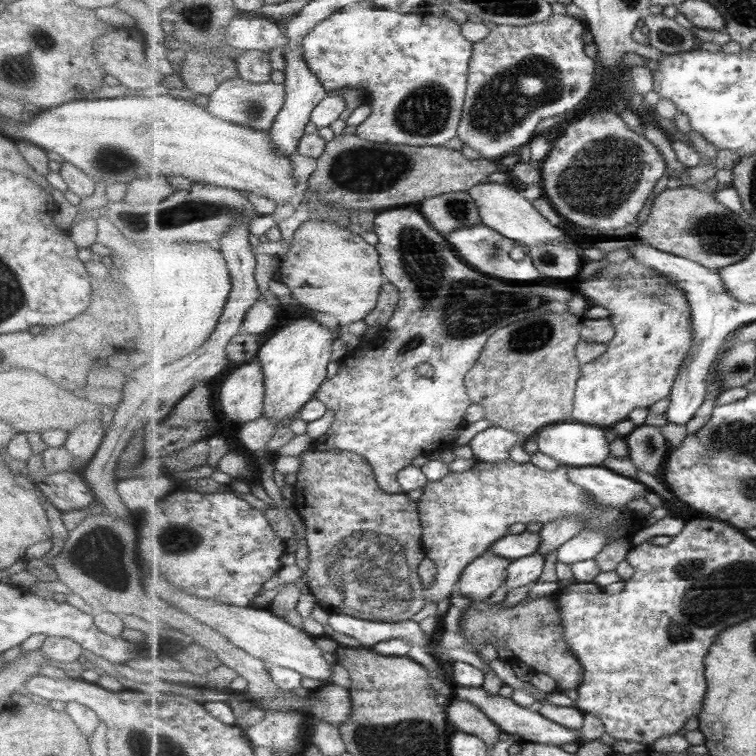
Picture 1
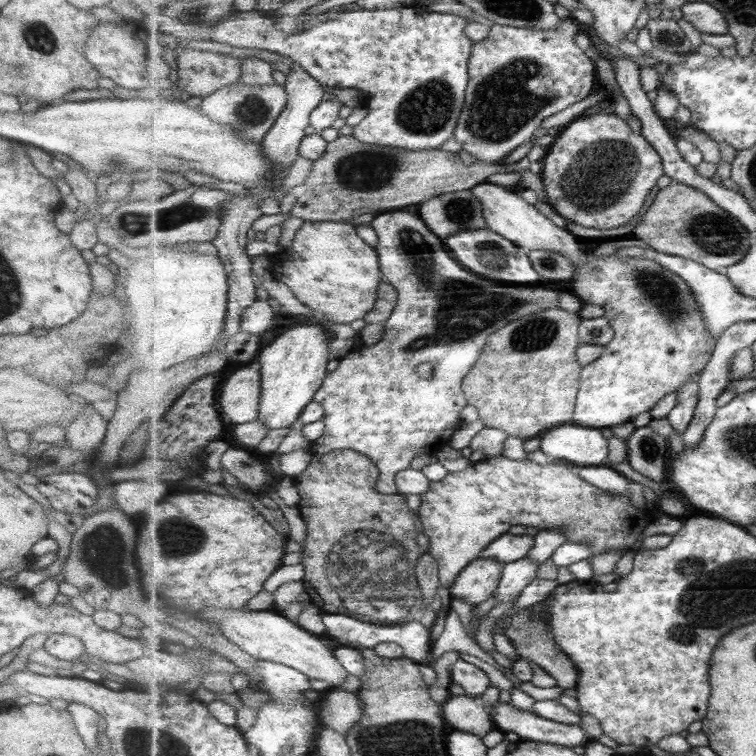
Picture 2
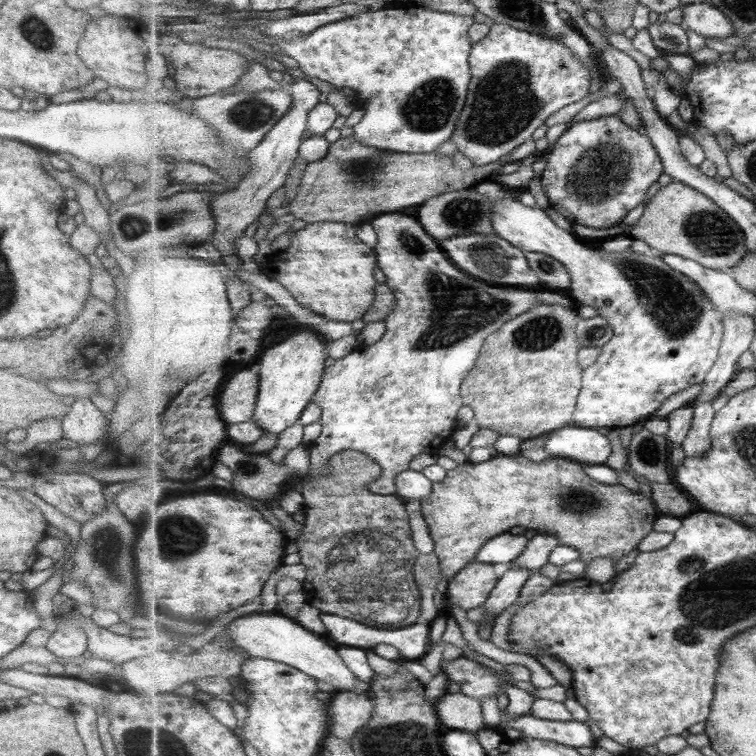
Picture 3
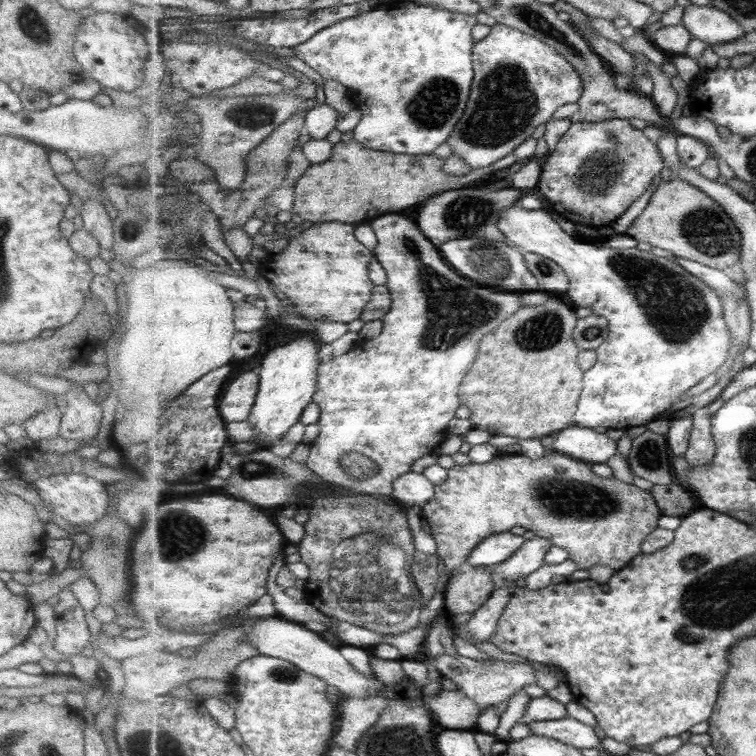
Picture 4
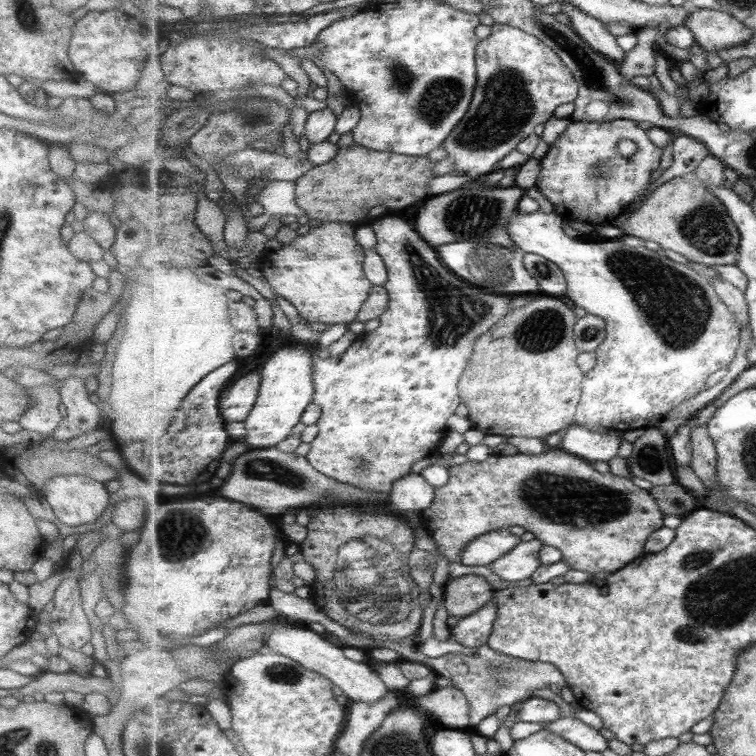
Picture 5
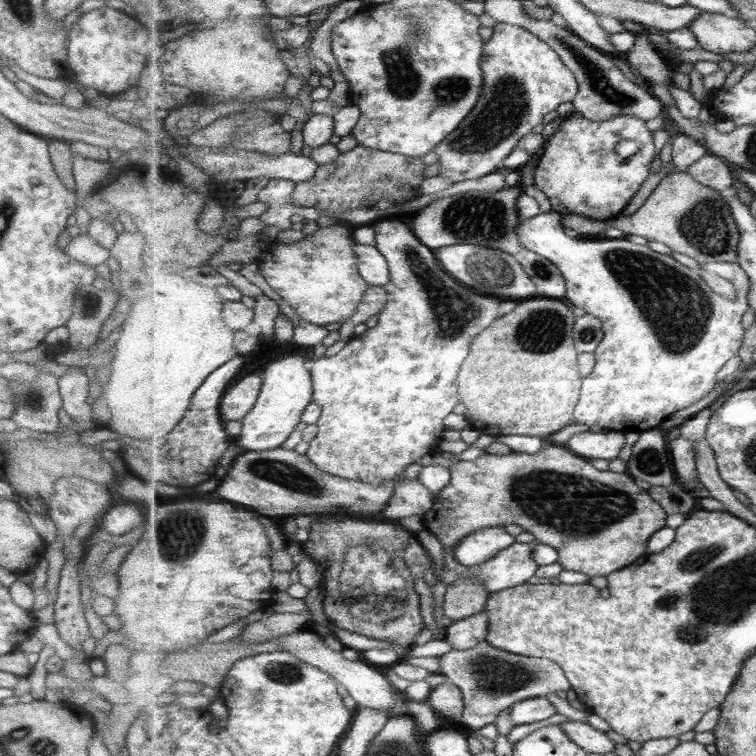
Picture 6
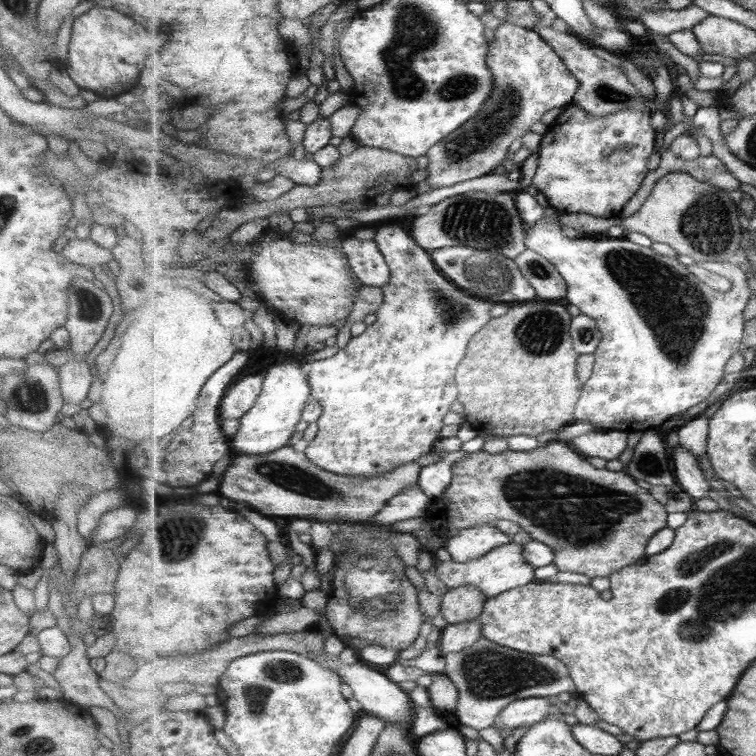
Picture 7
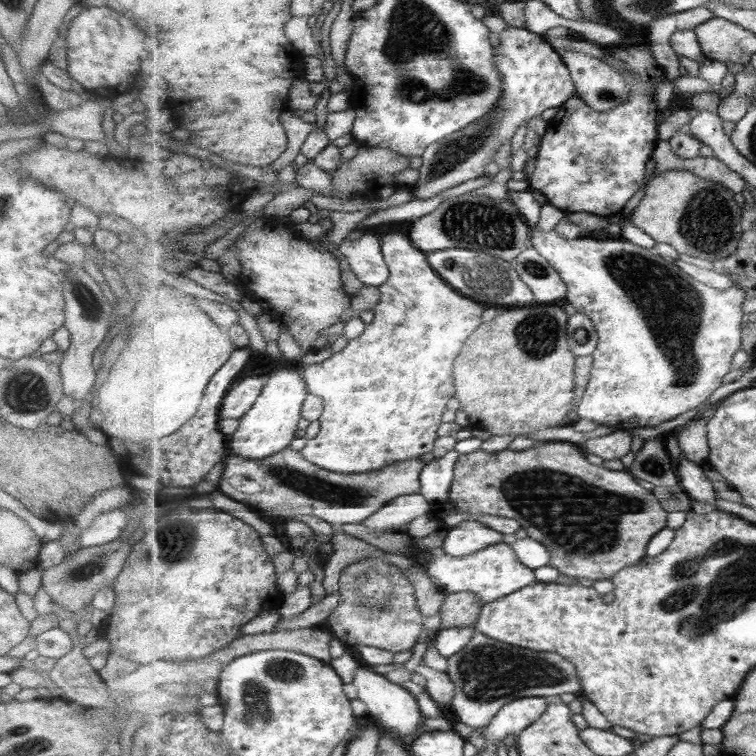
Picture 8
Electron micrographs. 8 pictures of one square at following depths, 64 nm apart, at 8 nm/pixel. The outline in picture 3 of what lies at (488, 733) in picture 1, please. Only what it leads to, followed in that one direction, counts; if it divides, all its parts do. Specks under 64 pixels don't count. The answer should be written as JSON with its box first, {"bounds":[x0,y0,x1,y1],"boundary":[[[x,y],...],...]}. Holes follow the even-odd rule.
{"bounds":[435,690,487,735],"boundary":[[[461,690],[456,693],[446,692],[435,702],[435,706],[447,730],[468,731],[475,735],[479,730],[487,730],[483,724],[480,700],[463,694]]]}

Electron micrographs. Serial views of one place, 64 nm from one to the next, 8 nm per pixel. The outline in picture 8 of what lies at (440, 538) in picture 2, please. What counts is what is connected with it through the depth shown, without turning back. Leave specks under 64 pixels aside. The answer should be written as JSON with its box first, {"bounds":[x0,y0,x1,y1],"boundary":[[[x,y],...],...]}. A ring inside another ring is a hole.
{"bounds":[447,442,668,581],"boundary":[[[546,442],[537,444],[530,450],[523,452],[515,452],[509,448],[503,449],[500,452],[489,453],[483,450],[477,450],[471,454],[459,455],[458,461],[454,468],[455,481],[453,482],[450,497],[447,507],[455,512],[470,513],[472,516],[481,514],[486,516],[491,514],[493,516],[501,516],[505,518],[513,518],[519,522],[519,525],[525,529],[528,536],[538,541],[549,543],[548,549],[551,552],[550,565],[558,568],[561,575],[567,578],[589,578],[592,581],[608,580],[615,576],[619,570],[637,564],[639,560],[643,560],[646,556],[647,546],[652,538],[660,533],[661,530],[668,528],[668,511],[660,504],[660,500],[655,496],[652,490],[643,488],[635,477],[627,470],[616,472],[615,470],[607,470],[603,466],[596,466],[589,462],[586,458],[585,452],[578,446],[569,442]]]}

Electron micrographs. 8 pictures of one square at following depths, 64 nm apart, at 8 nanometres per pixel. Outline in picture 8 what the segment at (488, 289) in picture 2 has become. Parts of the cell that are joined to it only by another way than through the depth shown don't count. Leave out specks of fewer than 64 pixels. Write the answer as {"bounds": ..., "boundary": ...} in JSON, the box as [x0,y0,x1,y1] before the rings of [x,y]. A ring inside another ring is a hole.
{"bounds":[300,230,483,474],"boundary":[[[394,230],[381,235],[381,241],[390,277],[379,287],[381,302],[373,310],[373,321],[359,338],[349,341],[345,350],[331,355],[325,362],[302,369],[309,392],[323,398],[325,408],[319,420],[320,433],[309,439],[300,454],[324,470],[342,474],[367,474],[431,453],[439,438],[437,430],[441,428],[447,402],[457,394],[453,362],[467,338],[483,322],[483,306],[455,292],[433,270],[427,254],[418,250],[409,234]]]}

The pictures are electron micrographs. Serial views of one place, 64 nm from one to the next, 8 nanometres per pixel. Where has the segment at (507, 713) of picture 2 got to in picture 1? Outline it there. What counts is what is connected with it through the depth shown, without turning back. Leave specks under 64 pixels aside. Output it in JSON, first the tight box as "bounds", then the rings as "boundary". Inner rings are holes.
{"bounds":[452,684,581,746],"boundary":[[[452,684],[452,690],[454,698],[469,700],[475,703],[481,711],[485,711],[485,714],[489,715],[489,718],[493,719],[501,727],[500,730],[503,733],[516,735],[520,741],[559,746],[559,744],[576,743],[581,737],[580,731],[570,730],[566,726],[545,718],[536,707],[525,708],[525,706],[519,706],[511,697],[504,698],[498,694],[493,696],[483,687],[467,688],[466,686]]]}

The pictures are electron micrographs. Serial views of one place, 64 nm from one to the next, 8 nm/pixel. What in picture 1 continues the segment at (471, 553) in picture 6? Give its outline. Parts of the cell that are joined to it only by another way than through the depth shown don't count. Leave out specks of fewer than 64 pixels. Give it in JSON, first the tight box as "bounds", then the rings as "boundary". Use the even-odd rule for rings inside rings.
{"bounds":[488,531,541,561],"boundary":[[[524,531],[519,534],[507,533],[493,544],[488,552],[499,554],[499,556],[503,556],[507,560],[514,561],[539,552],[539,547],[541,547],[540,532],[531,533]]]}

